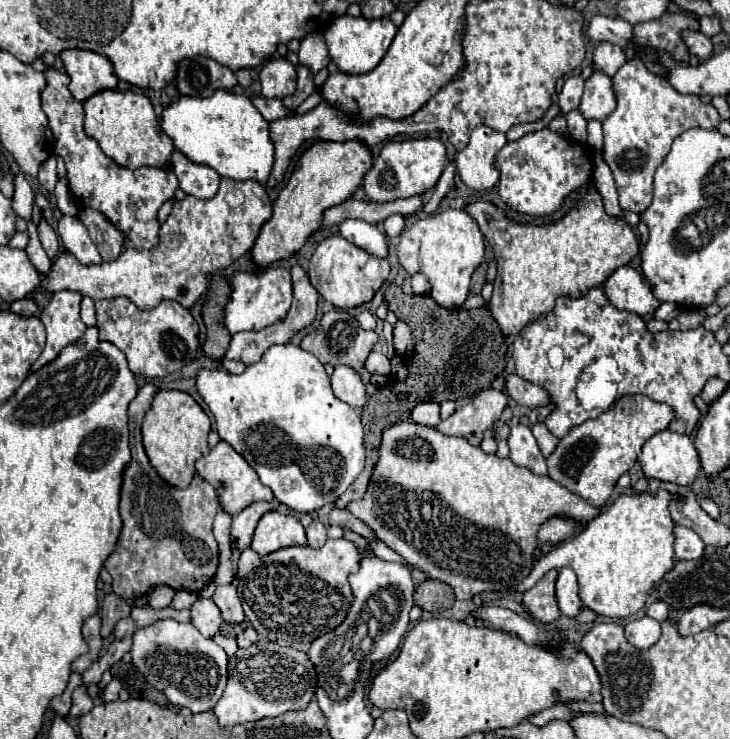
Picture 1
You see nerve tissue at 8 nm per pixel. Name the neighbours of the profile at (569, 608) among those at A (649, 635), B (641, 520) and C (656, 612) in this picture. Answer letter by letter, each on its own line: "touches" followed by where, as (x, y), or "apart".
A: apart
B: touches (577, 581)
C: apart

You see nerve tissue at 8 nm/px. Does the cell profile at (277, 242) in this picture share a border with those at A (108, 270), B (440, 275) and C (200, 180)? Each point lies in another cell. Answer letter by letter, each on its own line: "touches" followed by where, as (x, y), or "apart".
A: touches (261, 227)
B: apart
C: apart

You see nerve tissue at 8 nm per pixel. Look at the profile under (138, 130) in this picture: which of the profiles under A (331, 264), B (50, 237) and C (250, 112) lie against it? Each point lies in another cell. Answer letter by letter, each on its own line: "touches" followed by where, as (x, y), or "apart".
A: apart
B: apart
C: touches (165, 133)

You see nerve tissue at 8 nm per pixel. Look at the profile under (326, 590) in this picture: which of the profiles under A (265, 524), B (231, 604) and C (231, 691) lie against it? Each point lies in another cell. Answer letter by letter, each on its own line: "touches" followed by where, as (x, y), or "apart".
A: touches (275, 550)
B: touches (241, 605)
C: touches (278, 642)

